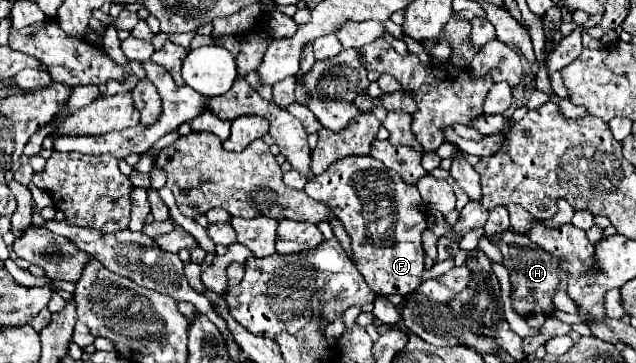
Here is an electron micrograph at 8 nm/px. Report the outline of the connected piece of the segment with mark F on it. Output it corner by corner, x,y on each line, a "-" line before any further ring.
352,155
334,161
324,173
312,177
306,195
328,205
344,225
352,241
352,261
374,293
408,295
422,283
424,249
420,235
426,229
426,207
412,185
404,185
396,173
384,169
370,155

